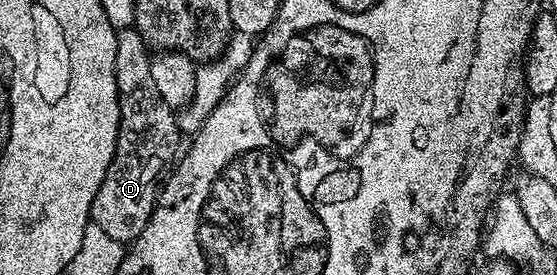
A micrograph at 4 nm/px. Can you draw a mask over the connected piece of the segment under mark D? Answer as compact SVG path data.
M134 26L118 28L115 36L119 136L111 164L93 197L90 222L99 225L119 243L127 245L136 239L149 221L161 190L161 180L180 154L181 132L176 112L165 105L165 101L161 101L161 93L157 93L157 84L151 72L151 55L143 38Z

